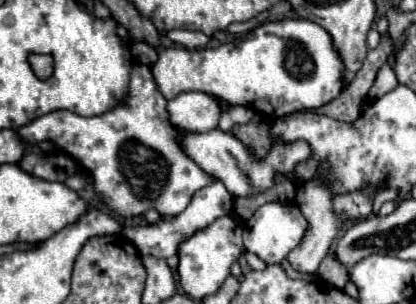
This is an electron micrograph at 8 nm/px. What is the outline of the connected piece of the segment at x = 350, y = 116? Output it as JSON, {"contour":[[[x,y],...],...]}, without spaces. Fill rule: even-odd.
{"contour":[[[381,38],[379,46],[375,50],[367,52],[367,58],[359,70],[359,74],[355,76],[355,82],[351,82],[351,86],[347,86],[347,90],[343,90],[335,100],[327,102],[325,106],[317,108],[317,110],[309,110],[313,114],[321,114],[321,116],[329,116],[333,120],[341,120],[341,122],[355,122],[361,114],[361,104],[367,98],[367,92],[377,76],[377,70],[381,68],[381,64],[385,62],[385,58],[391,54],[391,38]]]}

